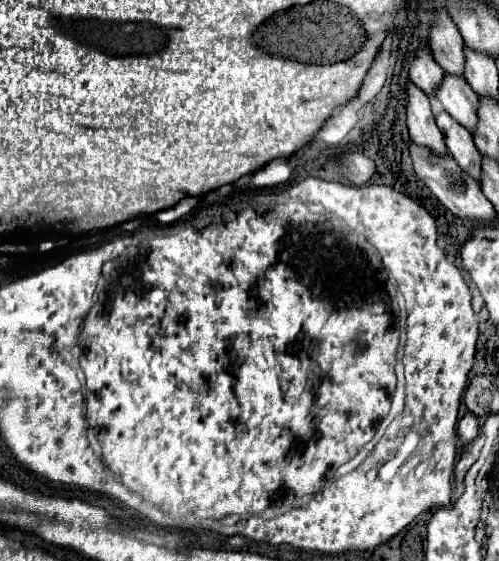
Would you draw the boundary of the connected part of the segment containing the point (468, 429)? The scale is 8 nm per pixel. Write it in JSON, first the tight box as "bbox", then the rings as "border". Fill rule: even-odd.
{"bbox":[458,412,478,444],"border":[[[468,412],[458,424],[458,438],[464,444],[470,444],[476,436],[478,436],[478,420],[476,420],[476,416],[472,412]]]}

